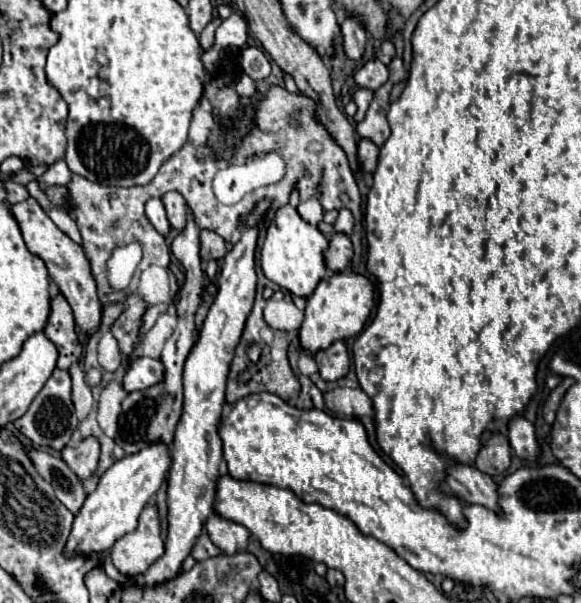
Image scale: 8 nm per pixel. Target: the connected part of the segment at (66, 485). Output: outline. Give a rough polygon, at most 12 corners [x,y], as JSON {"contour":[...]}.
{"contour":[[31,448],[37,472],[77,514],[87,496],[77,474],[51,452]]}

